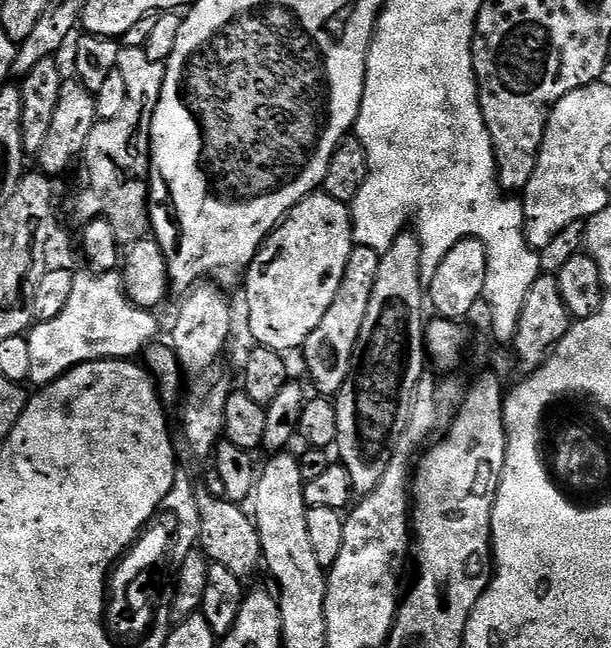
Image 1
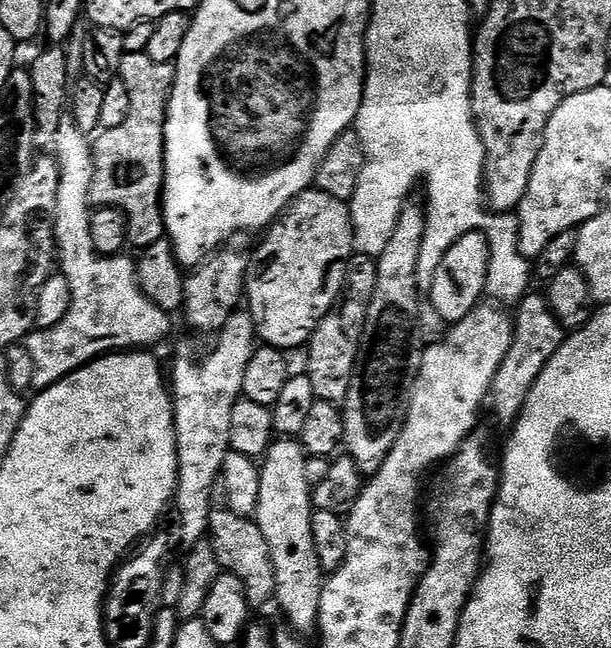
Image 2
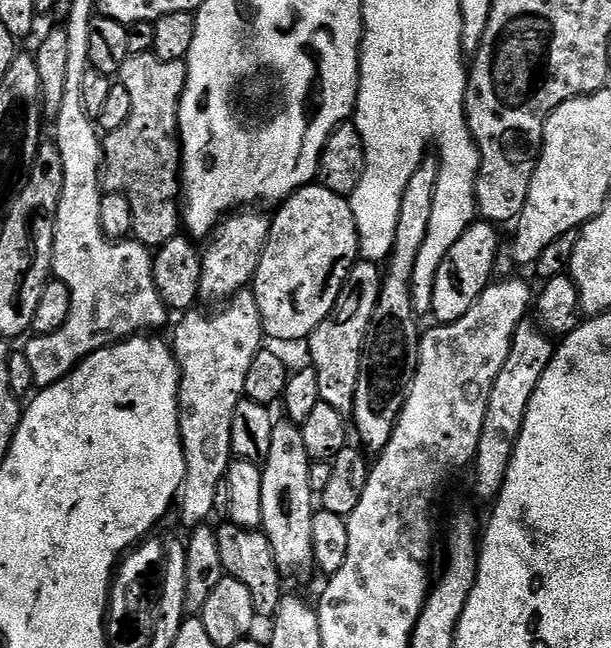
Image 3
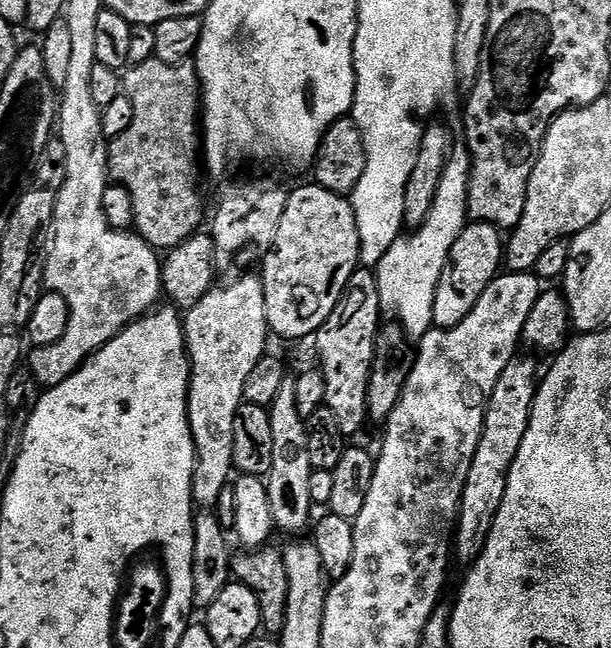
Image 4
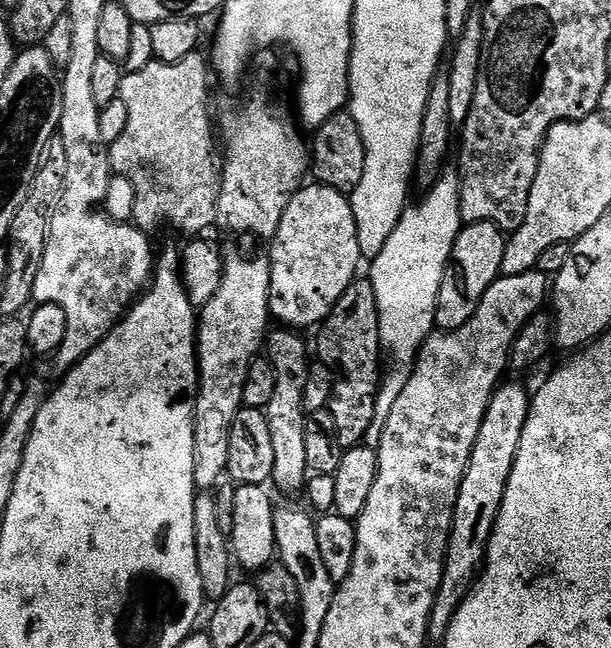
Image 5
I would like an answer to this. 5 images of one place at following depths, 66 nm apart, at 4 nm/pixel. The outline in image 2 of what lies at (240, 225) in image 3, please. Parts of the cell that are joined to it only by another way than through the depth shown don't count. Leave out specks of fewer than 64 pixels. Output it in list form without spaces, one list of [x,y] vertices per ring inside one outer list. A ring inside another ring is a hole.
[[[225,246],[219,252],[213,252],[187,277],[182,315],[188,319],[190,327],[200,332],[221,332],[245,299],[250,256],[232,247],[236,246]]]

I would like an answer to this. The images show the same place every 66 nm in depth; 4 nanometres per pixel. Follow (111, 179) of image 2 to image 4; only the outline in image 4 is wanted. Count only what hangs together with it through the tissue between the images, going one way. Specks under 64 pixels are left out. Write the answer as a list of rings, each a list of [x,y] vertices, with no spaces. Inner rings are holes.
[[[155,58],[142,62],[141,64],[133,64],[123,73],[122,76],[123,91],[130,98],[130,102],[134,106],[134,122],[130,122],[130,126],[121,136],[111,137],[108,146],[108,175],[115,183],[124,185],[124,189],[130,194],[130,198],[134,202],[134,218],[136,219],[134,228],[141,238],[157,250],[171,250],[186,242],[196,233],[201,231],[200,223],[205,223],[206,212],[204,216],[204,200],[200,197],[200,168],[202,172],[202,132],[198,127],[198,109],[202,104],[202,89],[200,87],[200,77],[196,75],[196,65],[192,62],[183,64],[167,64]]]

